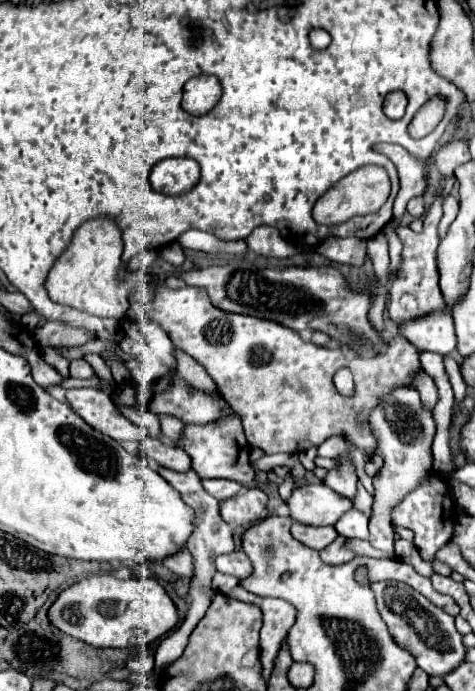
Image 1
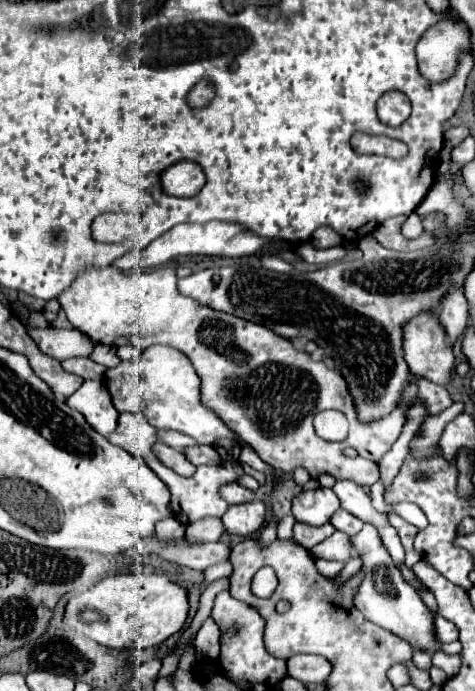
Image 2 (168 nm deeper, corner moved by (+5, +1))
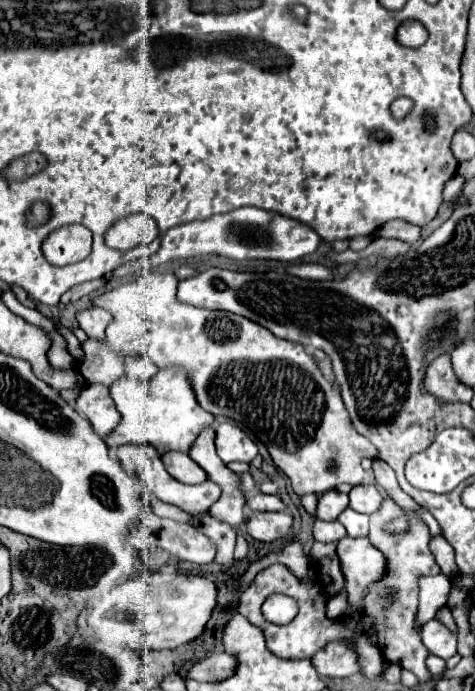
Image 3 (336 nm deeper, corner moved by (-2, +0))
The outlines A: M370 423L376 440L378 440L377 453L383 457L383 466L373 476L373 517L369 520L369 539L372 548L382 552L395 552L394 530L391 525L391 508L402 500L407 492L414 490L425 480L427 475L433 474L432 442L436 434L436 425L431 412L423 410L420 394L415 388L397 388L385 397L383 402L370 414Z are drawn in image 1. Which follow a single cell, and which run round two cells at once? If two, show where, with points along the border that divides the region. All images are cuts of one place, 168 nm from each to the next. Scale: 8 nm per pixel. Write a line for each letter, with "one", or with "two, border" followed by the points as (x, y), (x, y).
A: one

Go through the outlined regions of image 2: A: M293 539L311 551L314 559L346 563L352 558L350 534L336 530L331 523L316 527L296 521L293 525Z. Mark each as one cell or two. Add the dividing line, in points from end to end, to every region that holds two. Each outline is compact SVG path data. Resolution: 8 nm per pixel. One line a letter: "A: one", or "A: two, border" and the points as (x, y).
A: two, border (336, 531), (333, 531), (309, 550)

